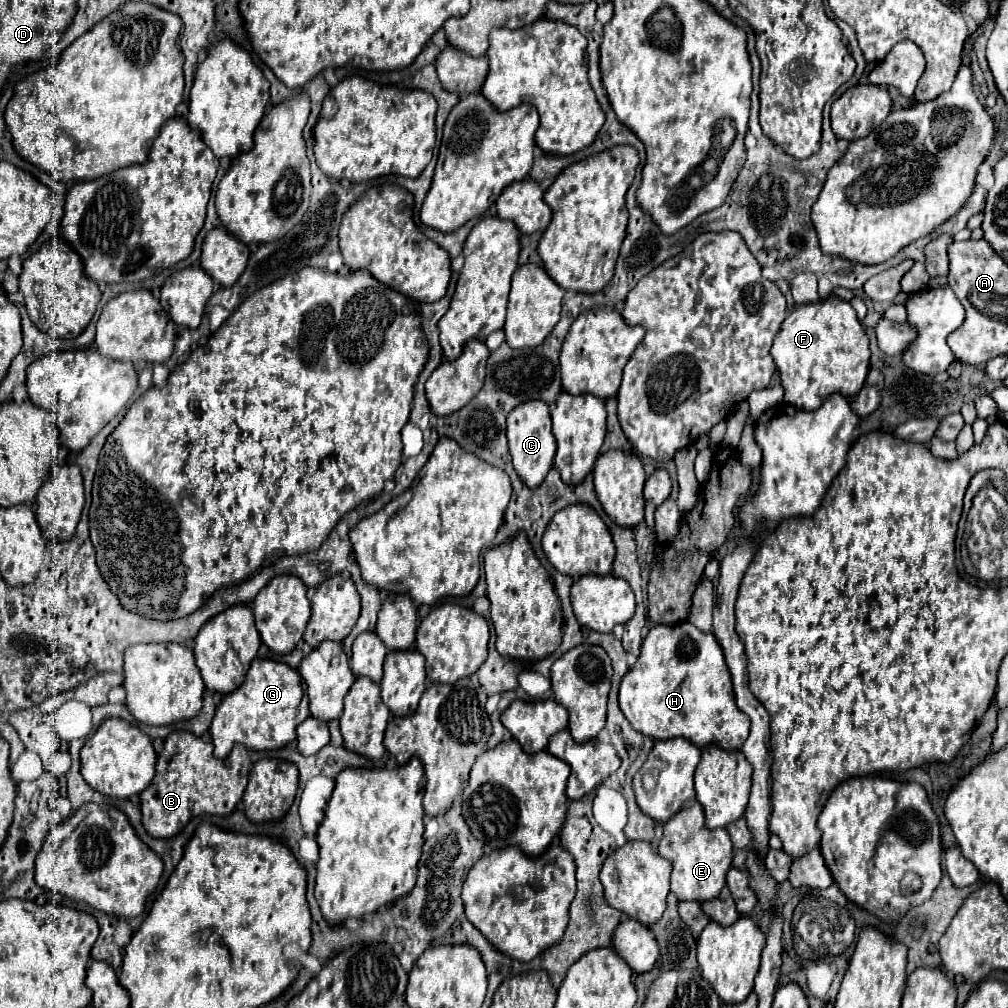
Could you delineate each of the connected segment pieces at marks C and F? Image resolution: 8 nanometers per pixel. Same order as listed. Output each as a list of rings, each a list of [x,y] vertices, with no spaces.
[[[531,399],[517,405],[507,417],[507,439],[509,439],[509,451],[513,457],[513,467],[517,475],[521,477],[521,481],[527,483],[527,487],[531,489],[539,487],[545,475],[549,473],[549,469],[553,467],[553,457],[557,449],[557,441],[551,431],[549,405],[539,399]]]
[[[831,295],[817,303],[797,305],[783,321],[781,331],[773,341],[771,355],[785,389],[785,403],[797,409],[815,411],[835,393],[851,399],[861,391],[869,371],[871,351],[869,337],[863,331],[855,309],[847,301]]]

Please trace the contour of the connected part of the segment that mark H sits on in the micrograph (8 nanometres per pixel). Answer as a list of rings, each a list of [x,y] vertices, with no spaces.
[[[689,621],[677,625],[651,627],[647,637],[643,639],[641,653],[633,669],[629,669],[629,673],[621,679],[619,707],[625,713],[631,727],[651,739],[687,737],[701,749],[705,745],[719,745],[721,749],[735,751],[741,749],[743,741],[749,735],[749,717],[743,715],[735,703],[731,673],[727,669],[719,641],[713,633],[705,633]]]

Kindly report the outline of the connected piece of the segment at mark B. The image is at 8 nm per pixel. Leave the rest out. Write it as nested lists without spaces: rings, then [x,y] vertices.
[[[177,731],[171,733],[165,739],[163,751],[157,759],[157,775],[153,779],[153,783],[141,793],[141,815],[143,815],[143,827],[145,831],[155,837],[155,839],[171,839],[173,835],[177,835],[193,817],[199,815],[229,815],[233,813],[233,809],[237,807],[237,803],[241,801],[243,789],[247,785],[247,775],[251,771],[251,761],[249,761],[249,753],[243,745],[235,745],[233,751],[227,755],[227,759],[219,761],[213,757],[213,745],[211,741],[203,741],[201,737],[187,733],[187,731]]]

